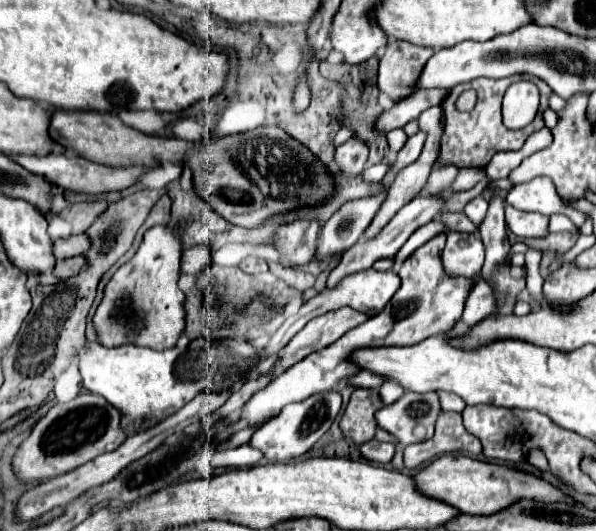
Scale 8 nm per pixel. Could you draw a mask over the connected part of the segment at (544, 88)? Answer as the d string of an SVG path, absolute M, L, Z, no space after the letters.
M532 77L530 81L536 81L536 85L538 85L538 89L540 89L540 111L542 111L542 109L548 109L548 99L550 99L550 95L552 95L552 89L550 89L544 81L538 81L538 77Z

